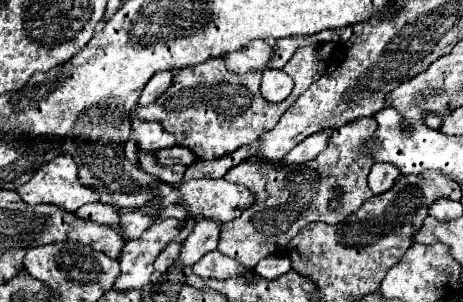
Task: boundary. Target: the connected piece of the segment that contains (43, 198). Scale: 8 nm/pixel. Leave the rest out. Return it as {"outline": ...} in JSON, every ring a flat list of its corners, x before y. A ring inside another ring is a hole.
{"outline":[[64,154,44,164,36,176,18,188,26,204,58,204,68,212,76,212,88,202,98,202,98,192,78,182,78,170,72,156]]}

